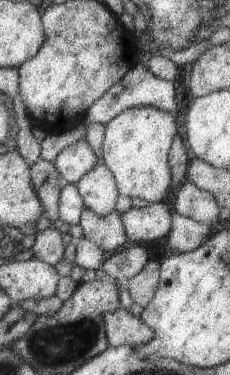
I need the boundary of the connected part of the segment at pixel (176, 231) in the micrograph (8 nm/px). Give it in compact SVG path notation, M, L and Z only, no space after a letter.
M172 211L170 229L165 235L165 248L178 253L195 250L209 236L209 227Z

